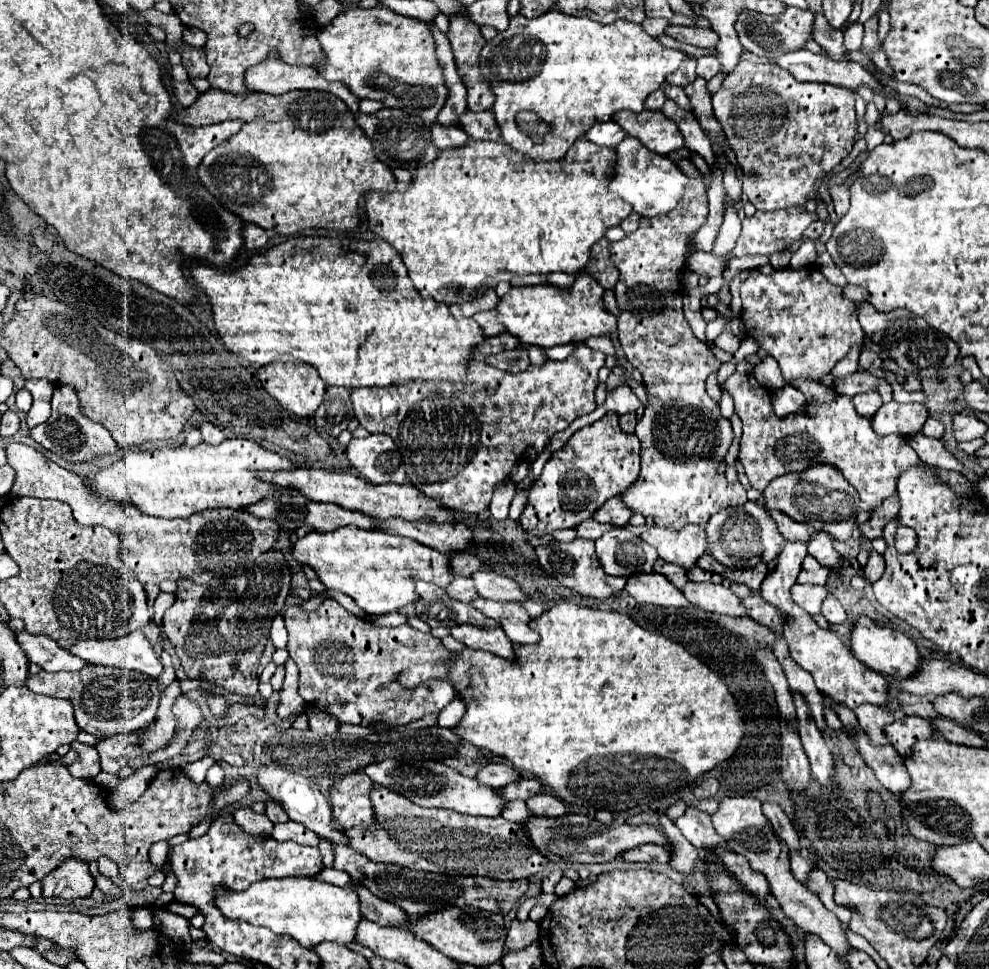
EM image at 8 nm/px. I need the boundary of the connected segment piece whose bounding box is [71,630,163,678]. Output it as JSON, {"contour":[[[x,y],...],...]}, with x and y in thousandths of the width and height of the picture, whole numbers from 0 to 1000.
{"contour":[[[143,650],[120,660],[84,660],[72,667],[72,673],[92,685],[137,691],[153,700],[161,700],[165,696],[165,685]]]}

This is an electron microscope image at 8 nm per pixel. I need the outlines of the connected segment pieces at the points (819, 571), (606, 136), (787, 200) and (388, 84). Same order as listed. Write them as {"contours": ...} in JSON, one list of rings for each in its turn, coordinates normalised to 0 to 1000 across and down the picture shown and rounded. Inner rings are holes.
{"contours":[[[[814,574],[806,601],[808,603],[834,603],[836,594],[838,594],[836,584],[830,584],[822,574]]],[[[624,126],[602,128],[602,132],[598,132],[598,136],[594,136],[594,144],[602,147],[606,151],[618,151],[618,153],[622,153],[632,140],[634,140],[634,136]]],[[[747,64],[739,76],[733,78],[729,91],[721,99],[723,122],[731,130],[737,153],[743,157],[745,169],[755,184],[763,184],[765,196],[751,196],[755,206],[765,217],[788,217],[800,213],[814,213],[816,206],[828,206],[822,198],[824,186],[840,178],[850,165],[854,165],[865,149],[867,120],[865,120],[867,95],[828,87],[808,85],[786,66],[759,66]]],[[[359,6],[343,14],[335,25],[327,27],[321,37],[331,58],[329,66],[321,70],[323,74],[329,76],[331,83],[347,83],[355,91],[355,95],[361,97],[363,101],[375,101],[395,111],[407,111],[410,116],[420,116],[432,126],[438,126],[442,122],[444,114],[448,111],[454,99],[454,93],[450,89],[448,68],[444,66],[442,56],[440,56],[440,39],[432,25],[420,19],[399,14],[393,8],[381,6],[381,8],[369,10],[369,8]]]]}

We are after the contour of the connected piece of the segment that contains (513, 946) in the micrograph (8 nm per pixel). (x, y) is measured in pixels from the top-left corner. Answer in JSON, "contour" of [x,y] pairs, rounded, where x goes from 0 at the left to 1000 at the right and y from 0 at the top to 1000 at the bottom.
{"contour":[[[519,949],[519,951],[517,951],[517,958],[515,958],[515,962],[513,962],[511,976],[513,976],[515,980],[529,980],[529,978],[533,978],[537,972],[543,970],[543,962],[545,962],[543,951],[539,951],[539,949],[533,949],[533,951]]]}

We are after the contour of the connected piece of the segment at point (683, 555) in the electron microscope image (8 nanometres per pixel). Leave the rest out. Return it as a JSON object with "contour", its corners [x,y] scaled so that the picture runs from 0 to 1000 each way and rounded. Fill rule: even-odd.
{"contour":[[[697,541],[687,549],[658,543],[648,551],[648,555],[664,566],[666,576],[678,582],[687,582],[693,588],[701,586],[707,580],[707,576],[717,570],[713,545],[703,541]]]}

